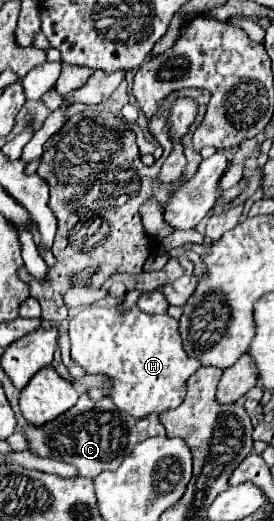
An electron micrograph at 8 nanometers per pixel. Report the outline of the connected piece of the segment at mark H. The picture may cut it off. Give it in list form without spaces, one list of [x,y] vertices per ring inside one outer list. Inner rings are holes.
[[[132,305],[128,311],[114,307],[84,307],[70,319],[70,355],[86,375],[104,375],[112,387],[86,389],[92,401],[110,397],[114,405],[132,417],[176,409],[186,395],[186,381],[202,365],[186,357],[178,333],[178,321],[168,313],[148,315]]]

